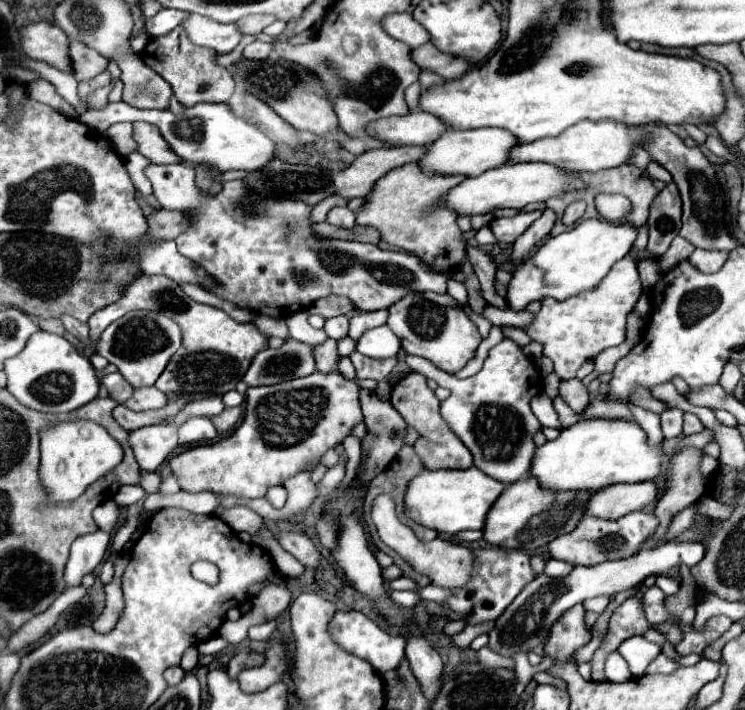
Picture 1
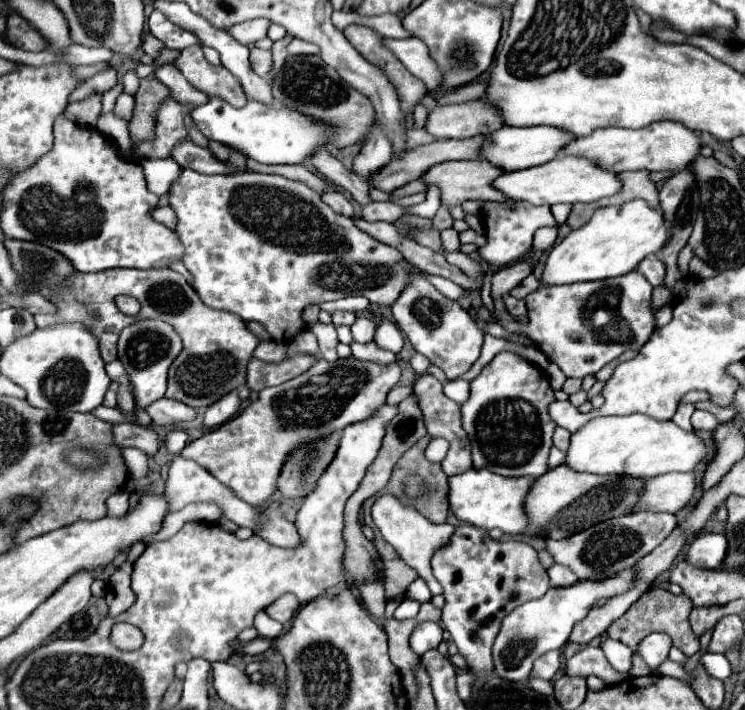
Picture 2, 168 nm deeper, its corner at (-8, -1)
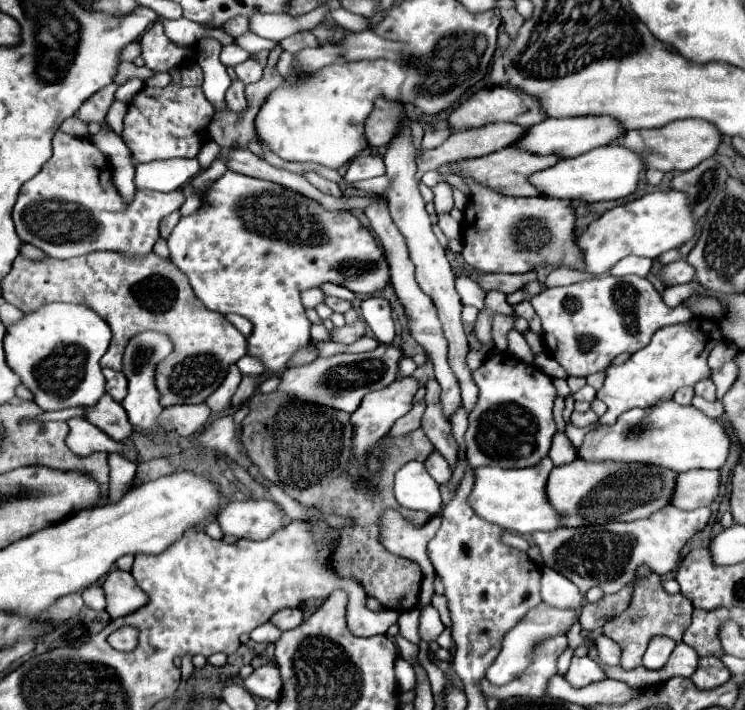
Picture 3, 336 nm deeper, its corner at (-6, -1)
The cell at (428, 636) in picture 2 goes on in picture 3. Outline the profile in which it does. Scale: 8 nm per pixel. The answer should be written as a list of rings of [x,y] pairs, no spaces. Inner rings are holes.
[[[426,605],[420,611],[420,637],[426,643],[432,643],[440,637],[440,633],[444,631],[444,623],[438,617],[438,611],[432,605]]]

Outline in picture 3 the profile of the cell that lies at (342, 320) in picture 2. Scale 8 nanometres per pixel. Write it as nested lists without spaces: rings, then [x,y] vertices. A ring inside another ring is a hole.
[[[326,297],[326,305],[336,313],[346,313],[346,311],[352,309],[350,301],[344,301],[344,299],[338,299],[338,297]]]

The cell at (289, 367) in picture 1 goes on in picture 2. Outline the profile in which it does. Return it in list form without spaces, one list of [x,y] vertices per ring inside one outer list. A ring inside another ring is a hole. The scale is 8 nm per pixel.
[[[296,355],[284,359],[282,363],[262,363],[258,359],[252,359],[248,363],[246,385],[252,391],[262,391],[264,387],[272,387],[272,385],[282,385],[308,371],[314,365],[314,361],[316,357],[312,355]]]

